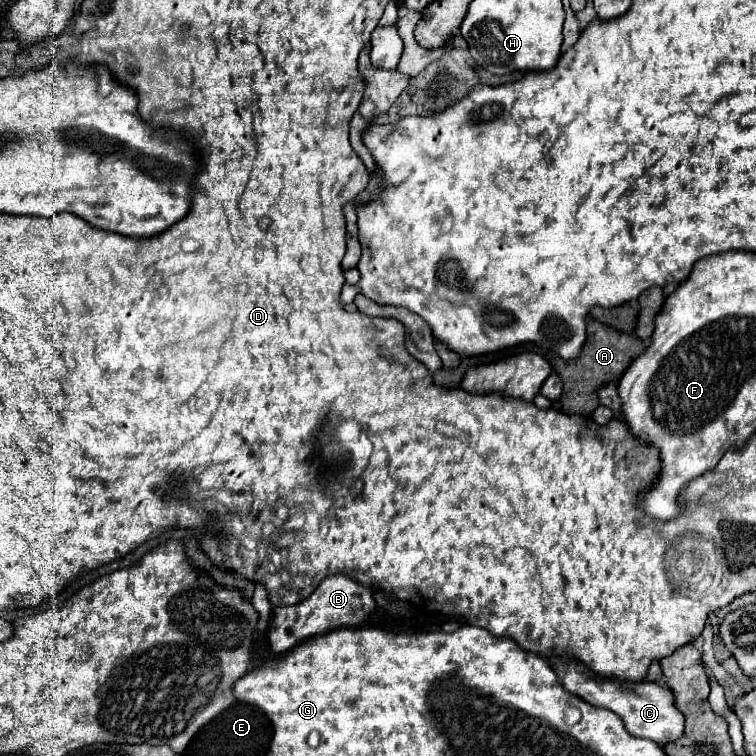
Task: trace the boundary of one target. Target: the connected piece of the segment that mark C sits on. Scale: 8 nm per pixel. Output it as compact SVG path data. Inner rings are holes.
M550 659L550 663L558 671L558 677L560 677L562 685L566 687L566 691L582 697L584 701L588 701L594 707L604 707L604 709L610 709L612 713L616 713L622 719L626 731L632 733L634 737L644 737L644 739L656 741L658 745L666 745L666 743L682 737L684 717L682 717L682 711L674 705L674 695L670 689L660 687L658 683L646 683L646 681L640 681L640 683L624 681L622 683L616 679L600 677L576 661Z

